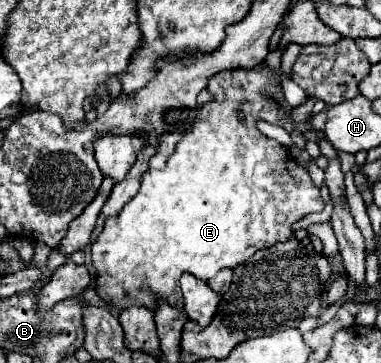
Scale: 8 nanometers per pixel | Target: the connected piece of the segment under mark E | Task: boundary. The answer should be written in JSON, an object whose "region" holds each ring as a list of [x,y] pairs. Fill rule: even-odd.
{"region":[[[259,64],[259,66],[251,68],[251,70],[229,70],[229,72],[215,74],[209,80],[209,92],[215,96],[215,102],[209,102],[203,108],[199,108],[197,120],[183,134],[183,138],[177,142],[175,152],[167,158],[165,168],[163,170],[147,170],[143,174],[143,178],[141,178],[141,188],[135,194],[135,198],[131,198],[131,202],[127,202],[127,206],[123,206],[123,210],[115,218],[107,218],[105,228],[101,230],[101,234],[97,236],[95,244],[91,246],[91,252],[93,252],[93,258],[91,260],[93,260],[93,270],[95,270],[95,290],[97,290],[97,294],[105,302],[111,304],[111,310],[113,312],[119,314],[121,310],[127,310],[129,306],[143,306],[143,308],[147,308],[147,310],[153,312],[159,306],[159,302],[165,302],[169,306],[175,306],[175,308],[181,308],[183,310],[183,298],[181,298],[181,288],[179,288],[179,278],[183,276],[183,272],[193,274],[199,280],[209,280],[219,270],[223,270],[223,268],[231,268],[233,270],[233,268],[241,266],[245,260],[249,260],[257,250],[269,248],[269,246],[273,246],[277,242],[285,242],[291,236],[293,222],[301,220],[309,212],[323,210],[325,202],[321,198],[319,188],[309,178],[307,170],[301,168],[295,160],[289,160],[287,158],[287,148],[285,146],[281,146],[279,142],[275,142],[271,138],[265,138],[257,130],[257,126],[255,126],[257,120],[265,120],[265,122],[271,122],[271,124],[279,124],[281,122],[279,104],[277,104],[277,100],[271,98],[277,88],[279,88],[279,76],[273,74],[267,68],[267,64]]]}

